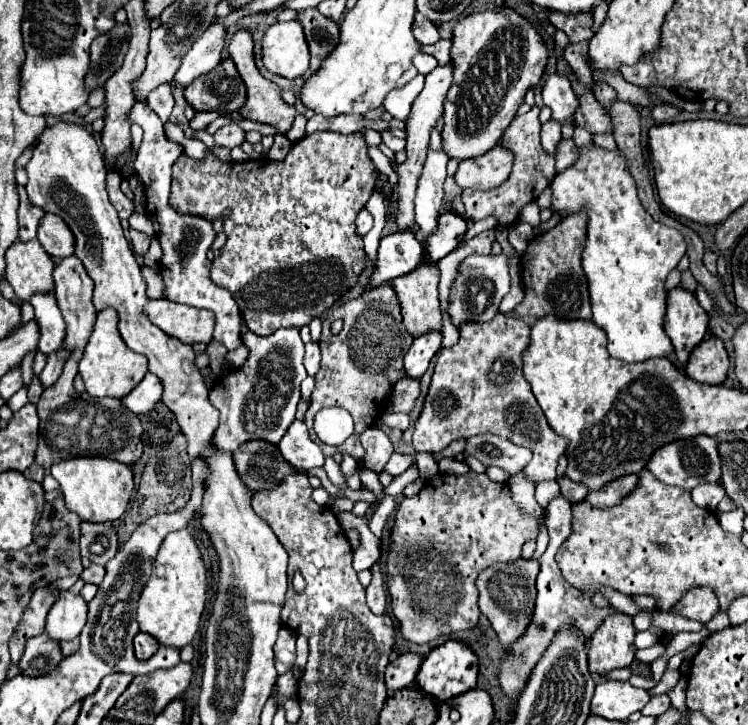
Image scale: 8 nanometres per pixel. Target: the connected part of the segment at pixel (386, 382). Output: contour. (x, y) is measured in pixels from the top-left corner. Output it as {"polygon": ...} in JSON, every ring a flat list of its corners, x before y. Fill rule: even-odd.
{"polygon":[[390,285,370,289,358,299,352,299,342,307,334,307,326,313,326,317,322,319,322,337,318,343,322,349,322,363,320,371,314,375,316,387,304,417,304,423,310,429,310,439,322,449,326,457,332,457,336,451,342,451,352,455,356,461,364,459,364,447,358,441,358,433,362,433,364,427,370,427,376,421,376,417,380,417,380,411,388,407,388,395,392,395,392,387,404,375,404,355,408,353,412,341,414,337,408,335,402,323,400,303],[334,319,344,321,344,329,338,335,330,331],[326,407,344,407,346,411,350,411,354,419,356,433,348,437,348,441,340,447,326,445,316,437,312,425,314,415]]}

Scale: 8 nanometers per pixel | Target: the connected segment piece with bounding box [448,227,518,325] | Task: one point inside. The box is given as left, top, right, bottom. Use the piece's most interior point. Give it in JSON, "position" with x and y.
{"position":[483,280]}

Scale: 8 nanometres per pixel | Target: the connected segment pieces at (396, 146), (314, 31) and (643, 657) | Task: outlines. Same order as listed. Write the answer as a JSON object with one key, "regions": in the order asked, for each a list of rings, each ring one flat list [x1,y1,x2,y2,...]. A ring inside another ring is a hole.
{"regions":[[[388,129,386,131,382,131,382,141,394,151,394,153,398,153,398,151,404,151,406,149,406,141,404,139,398,139,398,137,394,137]],[[304,9,298,21,302,23,310,45,310,73,316,73,322,61,336,49,336,43,340,43,338,23,324,17,318,9]],[[657,643,656,645,646,649,638,649,636,651,635,659,652,663,655,659,663,655,665,649,666,646,662,643]]]}

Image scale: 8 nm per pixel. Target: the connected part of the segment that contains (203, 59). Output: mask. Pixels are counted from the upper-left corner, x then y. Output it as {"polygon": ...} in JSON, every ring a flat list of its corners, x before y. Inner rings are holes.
{"polygon":[[212,25,206,33,196,39,192,49,182,59,180,69,176,71,174,79,168,83,170,87,188,87,194,79,204,75,204,71,212,71,220,63,220,51,224,47,226,29,222,25]]}

